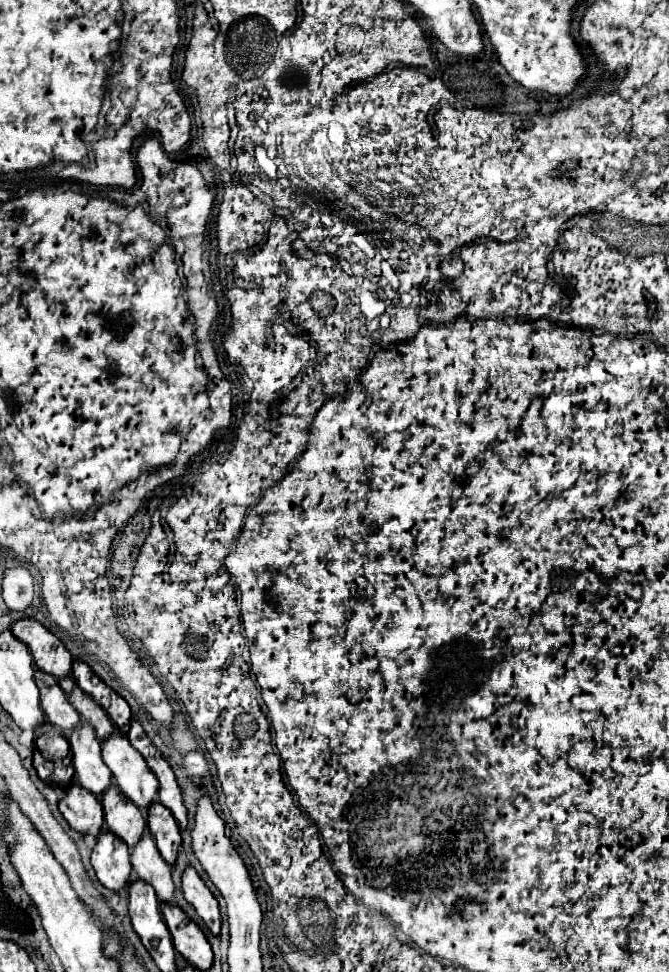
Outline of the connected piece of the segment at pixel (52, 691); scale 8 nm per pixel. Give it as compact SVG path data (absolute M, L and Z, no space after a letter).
M35 670L35 682L37 688L41 692L41 708L47 716L47 720L55 726L59 726L61 730L73 730L81 718L79 712L69 704L65 692L59 688L57 680L41 670Z

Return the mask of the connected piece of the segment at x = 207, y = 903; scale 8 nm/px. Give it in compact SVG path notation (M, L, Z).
M187 866L181 876L183 882L183 894L189 904L197 910L197 914L205 920L209 930L213 934L219 934L221 930L221 916L219 916L219 904L211 890L205 886L205 882L199 878L197 870L193 866Z

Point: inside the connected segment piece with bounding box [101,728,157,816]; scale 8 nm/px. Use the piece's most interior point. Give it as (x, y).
(134, 778)

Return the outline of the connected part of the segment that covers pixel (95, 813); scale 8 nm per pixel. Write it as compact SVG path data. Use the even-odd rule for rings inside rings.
M71 782L65 788L65 796L59 800L59 812L69 826L81 834L95 836L103 828L103 806L97 796L81 788L81 784Z

